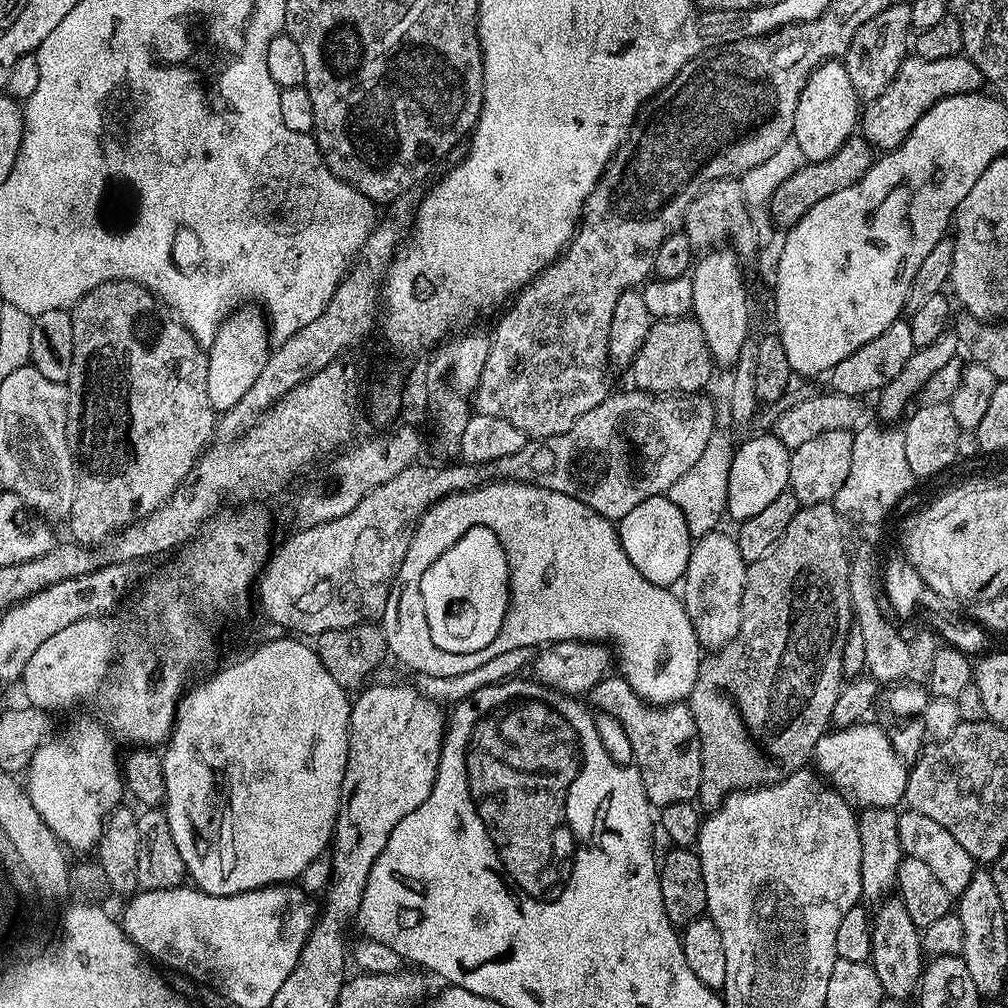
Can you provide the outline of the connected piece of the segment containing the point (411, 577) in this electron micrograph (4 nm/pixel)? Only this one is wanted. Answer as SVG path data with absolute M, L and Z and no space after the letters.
M498 480L474 488L469 492L455 492L432 505L425 513L426 544L432 552L420 552L424 544L420 534L414 532L406 556L402 560L395 582L386 602L386 610L380 619L380 625L386 638L389 655L396 658L406 667L418 672L420 676L457 677L458 672L436 672L436 656L448 656L452 652L444 650L430 636L426 621L426 608L423 605L421 580L456 544L464 540L462 534L467 532L490 532L502 546L508 563L508 613L504 615L502 626L490 642L494 654L506 650L518 650L525 646L544 646L558 640L591 640L609 642L618 661L619 675L630 684L639 696L649 704L679 704L687 701L690 690L698 678L702 659L702 649L694 626L684 609L683 599L675 596L672 588L663 588L638 574L634 562L626 558L626 550L620 545L620 534L617 525L602 514L590 510L582 502L566 494L541 488L539 484L522 484L515 480Z

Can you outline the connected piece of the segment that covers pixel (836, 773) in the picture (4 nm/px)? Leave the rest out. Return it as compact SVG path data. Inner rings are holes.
M861 722L848 728L836 728L825 732L822 738L818 738L818 746L814 746L812 760L815 771L853 806L859 806L861 809L895 809L896 803L899 805L903 801L909 765L897 754L894 746L890 746L890 738L886 738L884 731L875 722Z

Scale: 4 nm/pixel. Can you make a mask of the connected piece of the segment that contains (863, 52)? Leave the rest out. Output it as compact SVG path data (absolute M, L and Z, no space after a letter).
M901 2L898 6L890 6L890 10L882 10L882 14L874 14L866 26L854 34L842 63L846 74L850 74L850 86L854 86L857 97L861 101L876 100L891 84L891 80L898 74L899 67L910 52L910 36L913 31L910 22L910 3Z

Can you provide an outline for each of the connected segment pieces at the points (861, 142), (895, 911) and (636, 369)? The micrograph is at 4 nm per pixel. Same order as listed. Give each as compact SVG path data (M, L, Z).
M860 134L853 135L845 142L829 160L814 160L804 163L778 190L774 190L774 198L770 205L773 221L787 230L800 221L810 206L822 202L822 198L830 198L830 194L838 194L838 190L846 190L846 186L854 186L870 170L874 163L874 148Z
M892 894L881 899L875 908L872 916L872 969L878 974L878 982L882 982L887 999L908 1000L911 992L913 995L919 989L920 977L924 975L926 953L922 947L921 929L910 922L910 914L899 895Z
M691 315L679 316L677 320L657 320L653 323L650 334L642 342L642 350L634 358L630 375L637 389L653 394L696 394L712 380L714 365L712 355L706 346L706 338L702 335L702 328Z

